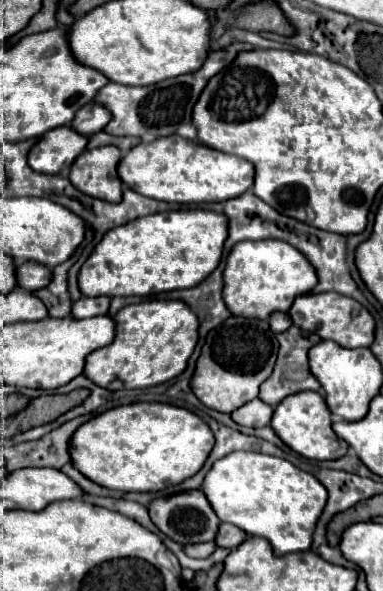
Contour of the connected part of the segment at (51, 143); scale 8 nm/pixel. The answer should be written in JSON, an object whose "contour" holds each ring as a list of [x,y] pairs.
{"contour":[[[69,125],[51,129],[37,139],[29,151],[29,165],[39,173],[63,173],[87,147],[87,137],[75,133]]]}

